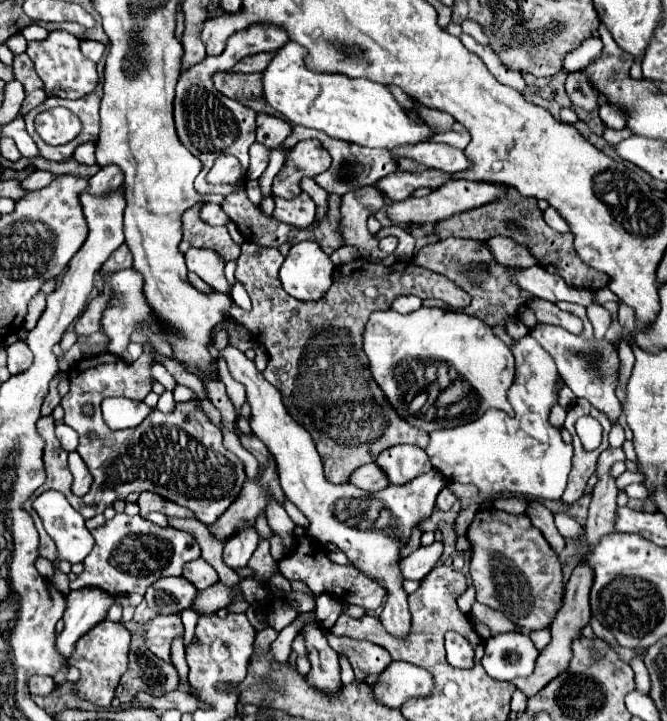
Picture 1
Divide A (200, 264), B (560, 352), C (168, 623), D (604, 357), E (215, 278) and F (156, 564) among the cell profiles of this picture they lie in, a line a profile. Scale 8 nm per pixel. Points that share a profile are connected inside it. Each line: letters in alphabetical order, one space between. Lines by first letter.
A E
B D
C
F

